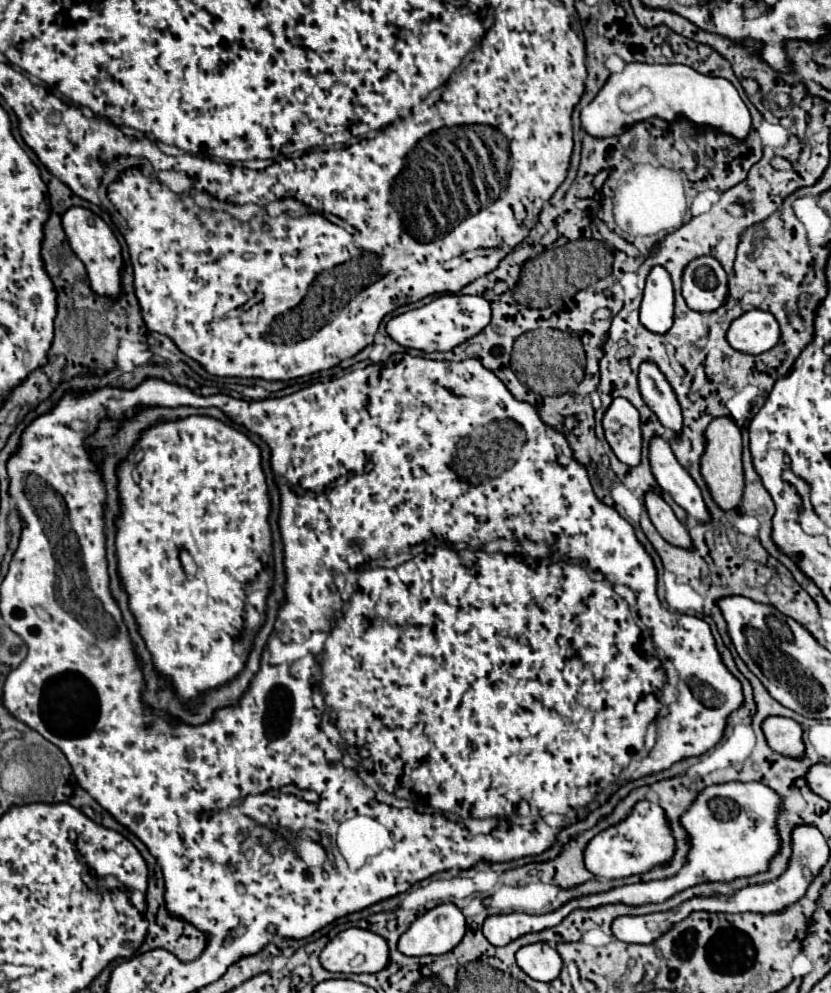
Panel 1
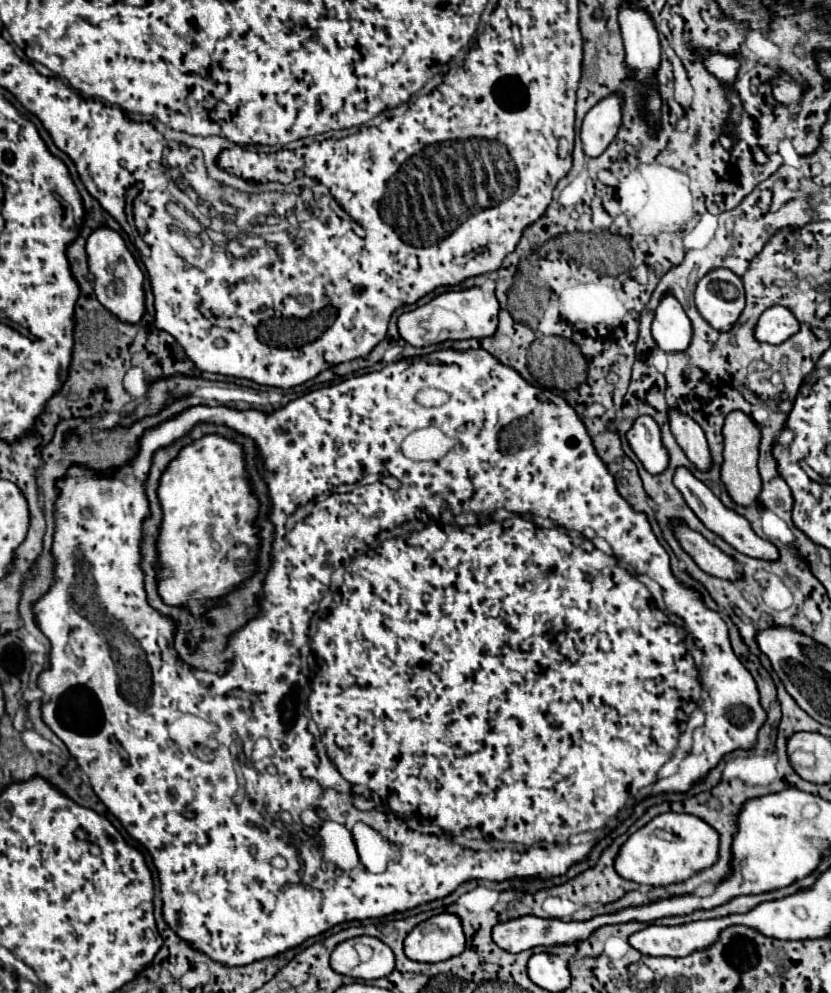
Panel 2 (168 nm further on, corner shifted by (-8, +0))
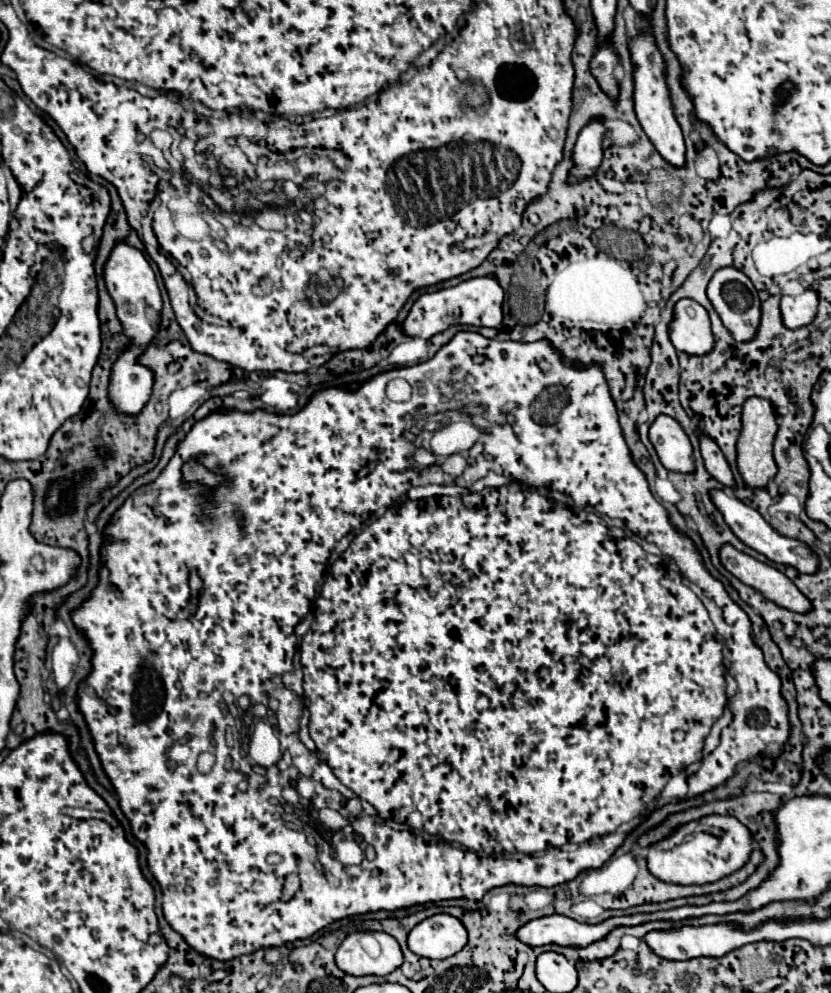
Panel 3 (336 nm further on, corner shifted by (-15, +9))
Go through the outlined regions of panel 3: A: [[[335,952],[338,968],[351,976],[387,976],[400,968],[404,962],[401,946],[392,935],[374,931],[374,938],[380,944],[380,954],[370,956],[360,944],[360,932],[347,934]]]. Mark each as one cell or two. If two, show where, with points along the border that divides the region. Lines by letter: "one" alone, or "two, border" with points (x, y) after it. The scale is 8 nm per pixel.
A: one

